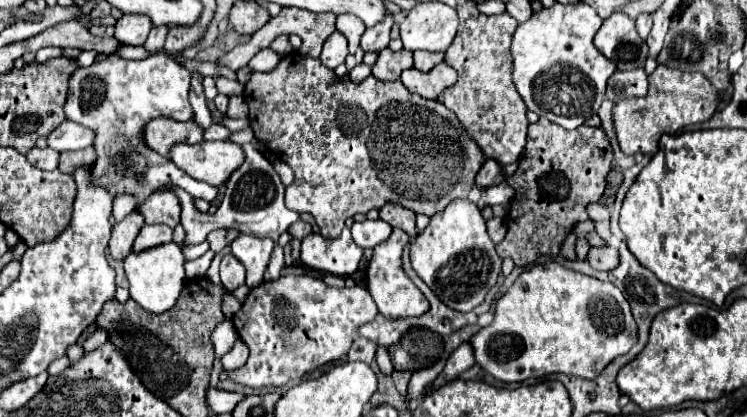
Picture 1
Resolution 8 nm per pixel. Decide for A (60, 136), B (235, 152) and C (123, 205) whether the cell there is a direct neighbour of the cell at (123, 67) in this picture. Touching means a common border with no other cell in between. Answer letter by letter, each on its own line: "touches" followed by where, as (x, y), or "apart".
A: touches (85, 126)
B: touches (191, 176)
C: touches (128, 193)

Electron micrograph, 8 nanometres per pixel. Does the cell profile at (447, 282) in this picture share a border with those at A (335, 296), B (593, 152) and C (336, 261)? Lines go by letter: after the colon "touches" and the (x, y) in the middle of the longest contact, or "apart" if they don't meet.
A: apart
B: touches (497, 253)
C: apart

